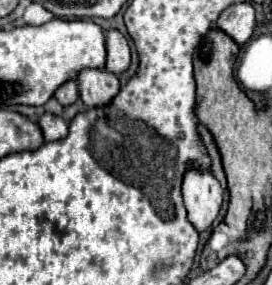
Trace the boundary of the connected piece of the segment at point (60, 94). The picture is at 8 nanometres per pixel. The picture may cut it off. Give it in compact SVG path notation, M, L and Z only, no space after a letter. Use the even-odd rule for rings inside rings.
M66 81L62 83L56 91L54 91L54 97L58 99L60 105L72 105L76 99L78 99L78 87L74 81Z

